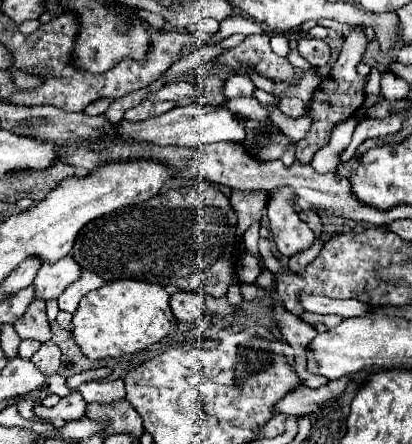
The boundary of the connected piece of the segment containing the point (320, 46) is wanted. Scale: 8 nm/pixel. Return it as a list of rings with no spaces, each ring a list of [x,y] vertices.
[[[301,36],[297,44],[297,52],[311,64],[311,66],[327,66],[329,64],[329,46],[323,40]]]

